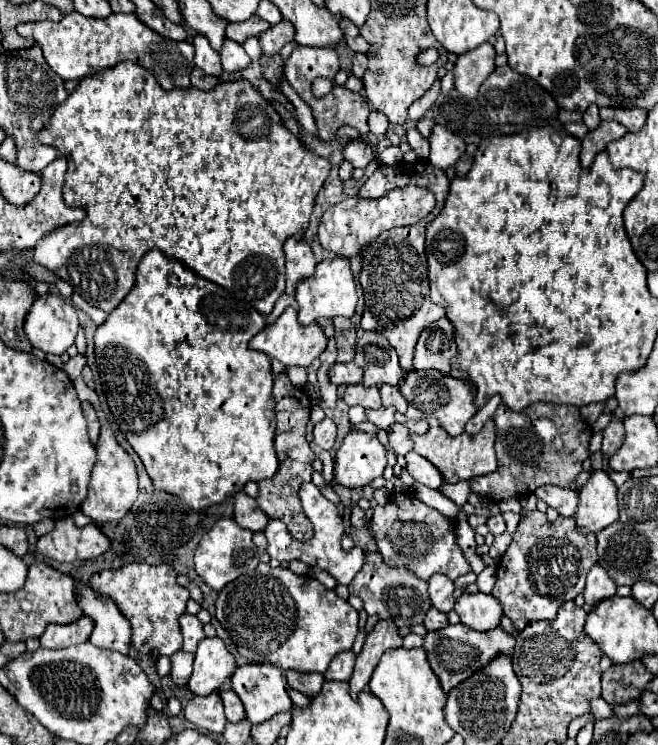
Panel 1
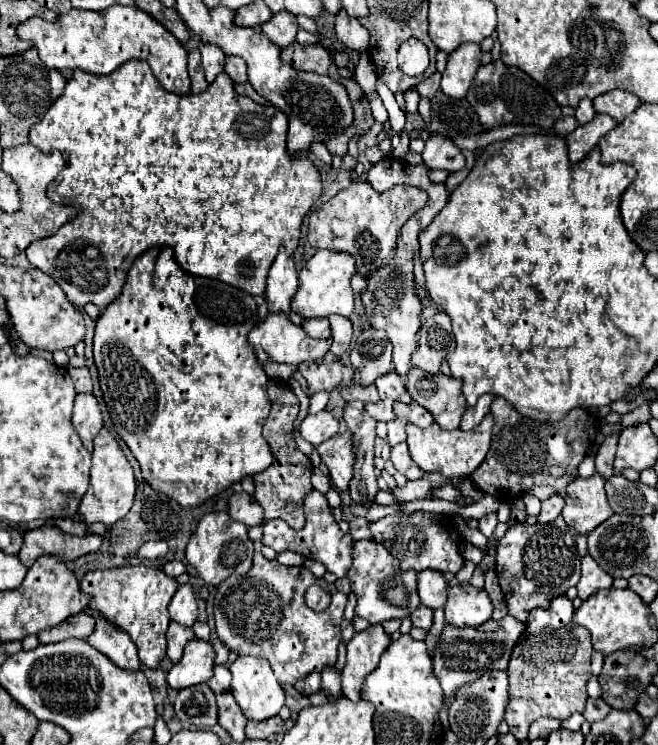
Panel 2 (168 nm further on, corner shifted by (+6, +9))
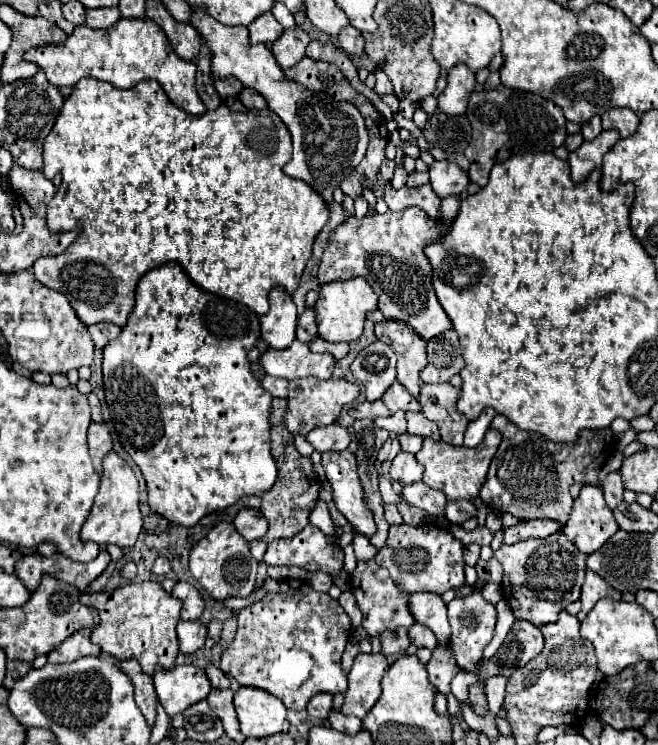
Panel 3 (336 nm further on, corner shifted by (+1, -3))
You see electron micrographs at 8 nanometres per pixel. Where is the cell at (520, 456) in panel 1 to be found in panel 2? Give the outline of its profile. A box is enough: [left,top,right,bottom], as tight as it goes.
[471,398,591,502]

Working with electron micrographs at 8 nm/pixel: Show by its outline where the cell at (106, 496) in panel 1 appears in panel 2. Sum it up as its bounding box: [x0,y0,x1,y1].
[79,426,135,526]

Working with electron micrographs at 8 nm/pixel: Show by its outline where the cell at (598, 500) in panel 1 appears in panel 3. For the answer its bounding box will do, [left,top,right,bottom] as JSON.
[562,486,618,554]

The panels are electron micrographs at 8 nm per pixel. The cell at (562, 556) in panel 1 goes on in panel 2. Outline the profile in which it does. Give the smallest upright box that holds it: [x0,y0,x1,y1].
[497,516,587,622]

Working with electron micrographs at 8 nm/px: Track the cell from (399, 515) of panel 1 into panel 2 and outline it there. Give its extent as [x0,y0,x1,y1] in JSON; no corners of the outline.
[371,512,463,572]

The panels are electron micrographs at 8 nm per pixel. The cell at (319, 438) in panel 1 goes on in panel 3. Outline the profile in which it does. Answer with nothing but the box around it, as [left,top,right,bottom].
[308,422,350,452]

